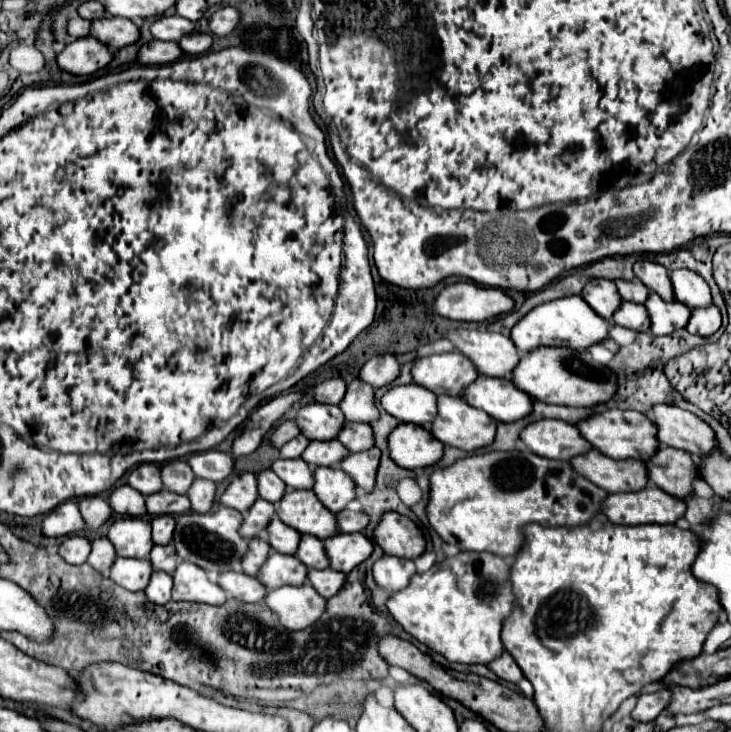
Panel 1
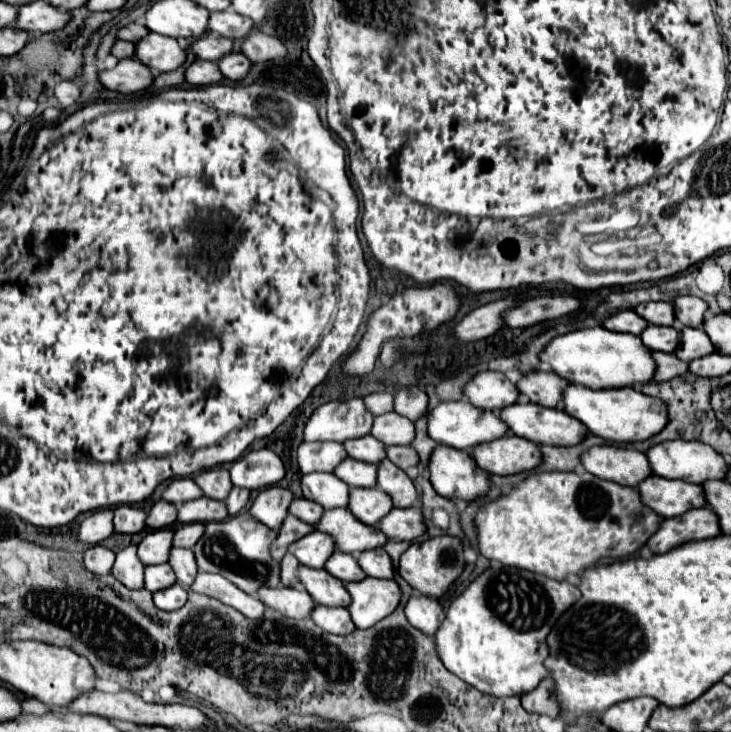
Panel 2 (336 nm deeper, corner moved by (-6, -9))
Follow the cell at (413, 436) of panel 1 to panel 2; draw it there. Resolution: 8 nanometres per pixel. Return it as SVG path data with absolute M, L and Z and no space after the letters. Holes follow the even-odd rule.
M436 445L430 455L430 483L442 497L460 497L470 501L484 495L490 487L488 473L482 471L468 451Z

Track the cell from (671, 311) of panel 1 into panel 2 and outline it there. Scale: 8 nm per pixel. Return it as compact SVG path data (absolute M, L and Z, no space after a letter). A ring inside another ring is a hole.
M680 327L678 333L680 333L678 349L674 351L674 355L678 359L688 363L692 359L714 353L714 345L710 345L710 339L706 337L704 329L700 329L700 327Z

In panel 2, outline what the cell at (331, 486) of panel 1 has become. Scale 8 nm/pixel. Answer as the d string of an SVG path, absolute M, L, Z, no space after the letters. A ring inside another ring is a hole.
M352 487L350 489L350 499L348 499L348 509L362 523L374 525L378 519L382 519L386 513L390 513L392 501L378 487L370 487L370 489Z

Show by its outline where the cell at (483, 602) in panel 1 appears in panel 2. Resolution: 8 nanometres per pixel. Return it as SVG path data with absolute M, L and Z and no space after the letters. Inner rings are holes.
M496 565L480 573L446 609L446 617L438 631L434 633L436 653L448 671L458 675L468 685L476 687L482 693L496 697L524 695L532 691L540 679L548 675L544 659L548 657L546 635L552 629L552 623L578 599L578 589L568 581L550 579L532 571L524 571L510 565Z

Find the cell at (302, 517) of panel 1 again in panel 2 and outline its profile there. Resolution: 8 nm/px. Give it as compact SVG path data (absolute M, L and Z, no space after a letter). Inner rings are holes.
M326 509L314 529L330 535L342 553L362 553L384 545L388 539L376 527L364 525L348 509Z

